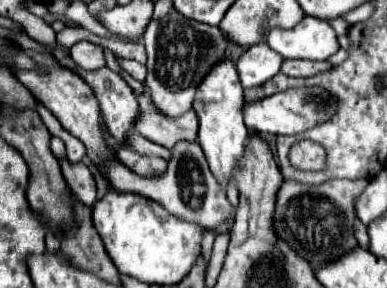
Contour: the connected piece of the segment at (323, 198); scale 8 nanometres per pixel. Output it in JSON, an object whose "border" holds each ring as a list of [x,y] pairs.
{"border":[[[284,179],[276,193],[276,209],[272,219],[274,233],[314,269],[320,269],[322,265],[340,259],[342,255],[358,247],[358,241],[354,237],[354,201],[362,195],[368,183],[370,181],[360,179],[330,179],[322,185],[304,185],[292,179]]]}

